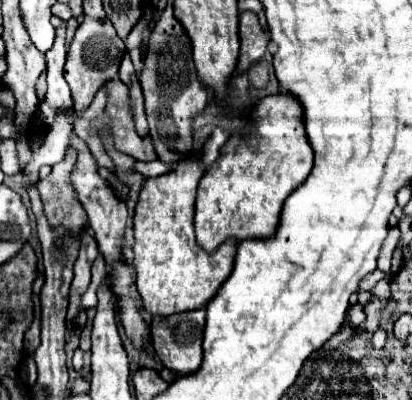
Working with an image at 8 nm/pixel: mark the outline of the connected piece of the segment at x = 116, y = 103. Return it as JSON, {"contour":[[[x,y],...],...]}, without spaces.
{"contour":[[[110,81],[106,113],[112,117],[112,137],[118,151],[128,153],[140,161],[154,161],[156,151],[150,141],[150,135],[140,137],[134,127],[134,113],[130,109],[130,95],[122,81]]]}

